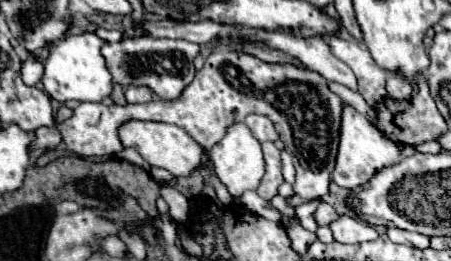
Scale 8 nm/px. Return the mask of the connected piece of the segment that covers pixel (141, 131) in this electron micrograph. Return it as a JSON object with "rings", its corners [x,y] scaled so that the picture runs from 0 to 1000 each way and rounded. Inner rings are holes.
{"rings":[[[288,460],[266,483],[266,536],[275,559],[302,567],[337,644],[364,644],[386,674],[426,667],[426,651],[435,651],[448,605],[448,559],[408,490],[386,483],[386,475]]]}

